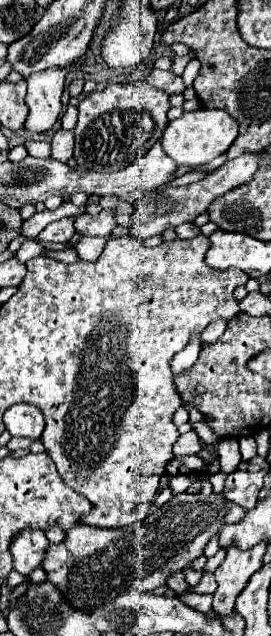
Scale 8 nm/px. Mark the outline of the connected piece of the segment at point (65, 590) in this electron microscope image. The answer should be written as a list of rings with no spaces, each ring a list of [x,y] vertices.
[[[179,493],[175,495],[169,503],[161,505],[157,509],[155,517],[147,517],[147,523],[133,523],[129,527],[117,527],[113,531],[97,529],[97,527],[85,527],[77,525],[67,531],[67,539],[61,545],[51,545],[47,549],[43,569],[47,573],[49,583],[53,583],[59,591],[61,597],[71,605],[77,607],[77,611],[85,613],[95,613],[97,607],[103,607],[109,603],[109,597],[123,595],[123,591],[153,591],[157,587],[165,587],[169,575],[191,567],[193,559],[203,555],[205,545],[209,539],[221,531],[225,525],[225,515],[227,515],[227,499],[225,495],[211,493],[205,497],[203,493]]]

